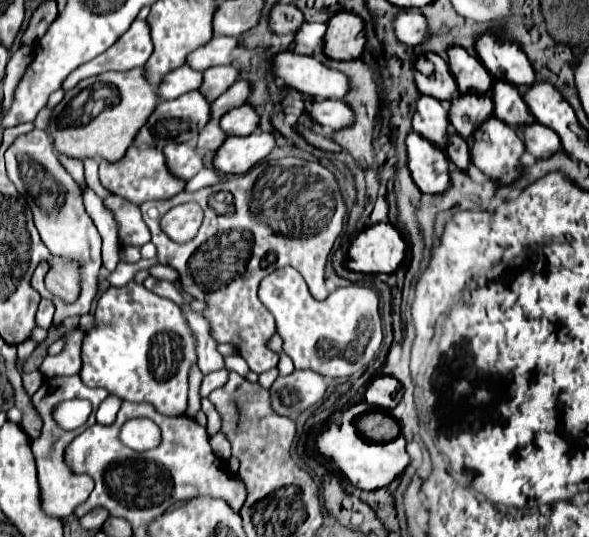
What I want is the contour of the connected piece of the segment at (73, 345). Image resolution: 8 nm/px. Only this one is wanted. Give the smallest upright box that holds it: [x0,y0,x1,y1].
[40,328,83,378]

